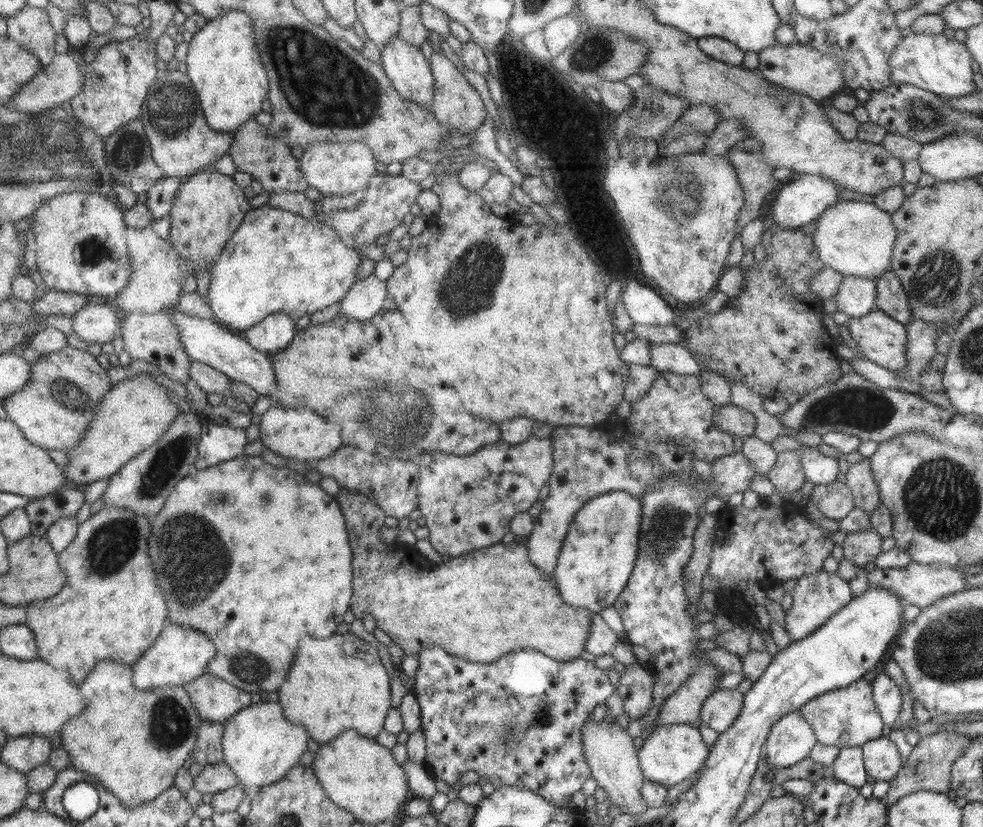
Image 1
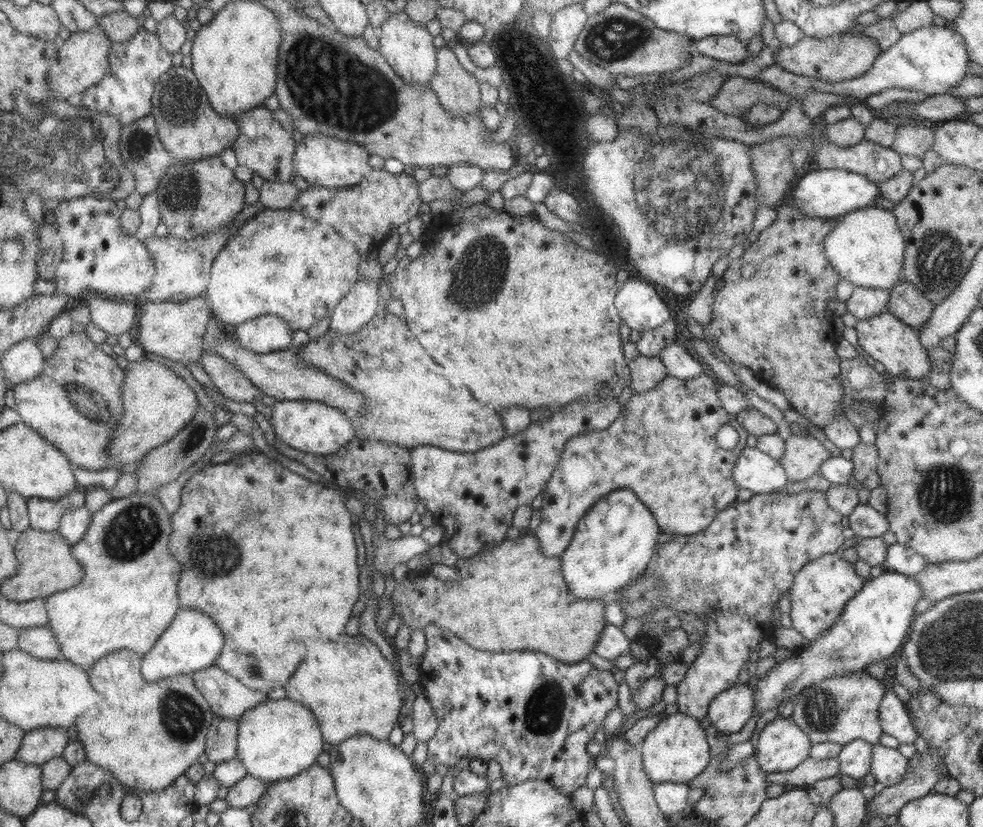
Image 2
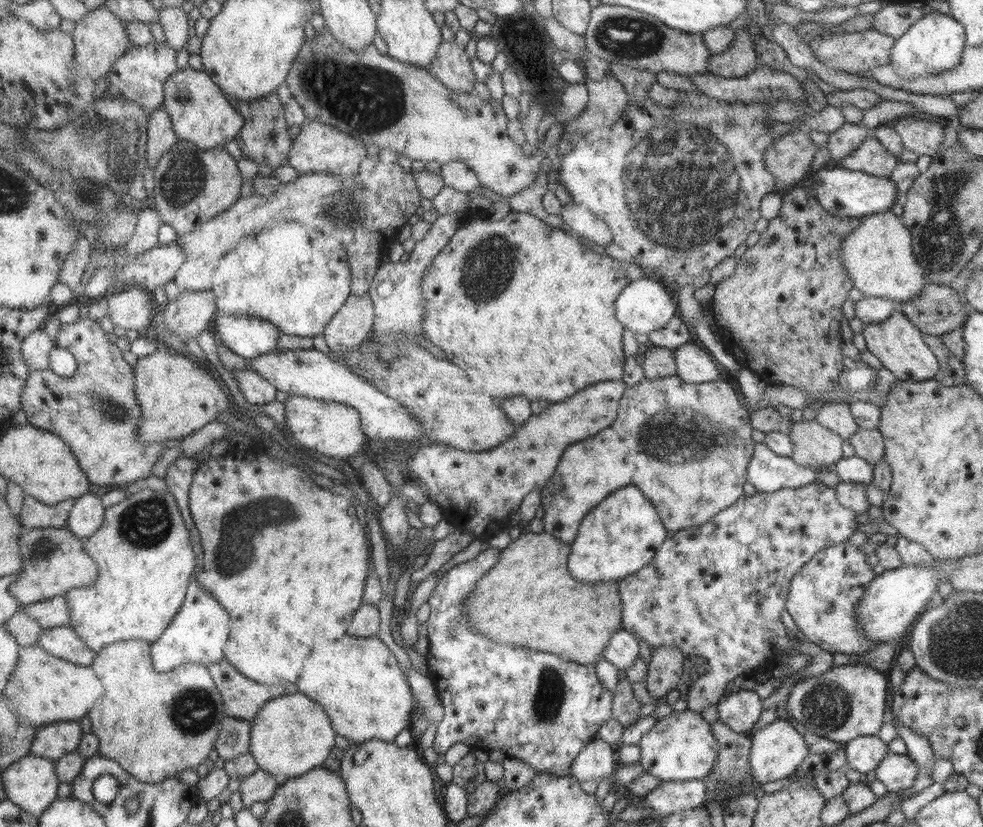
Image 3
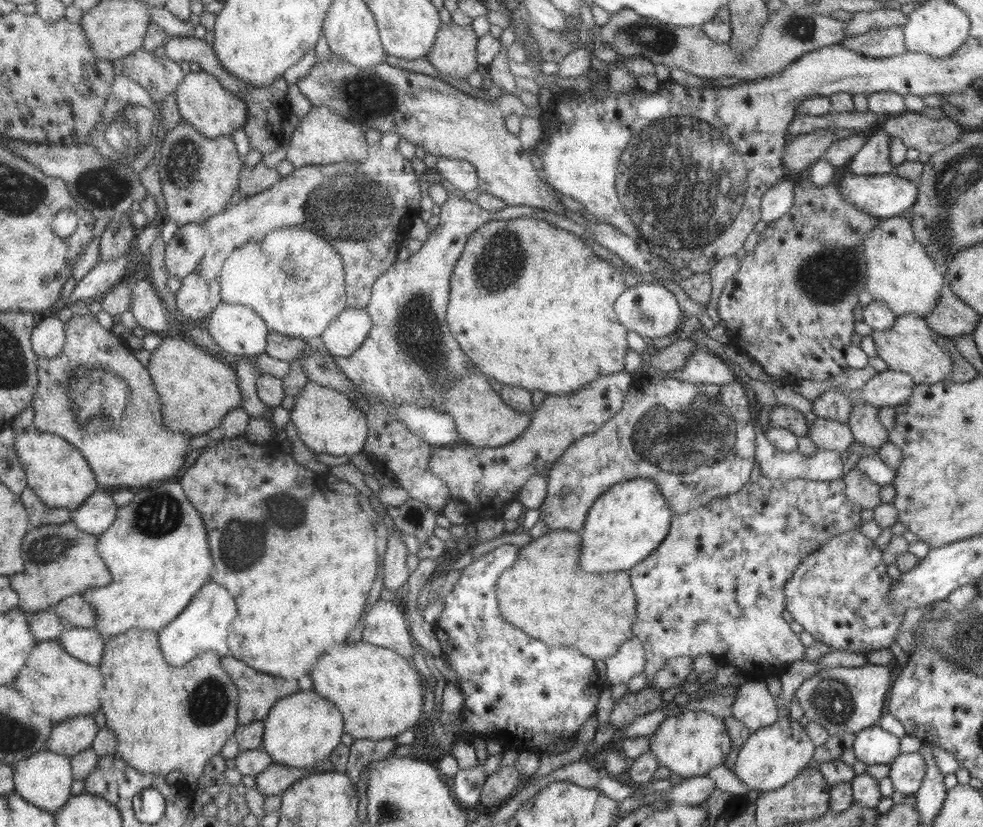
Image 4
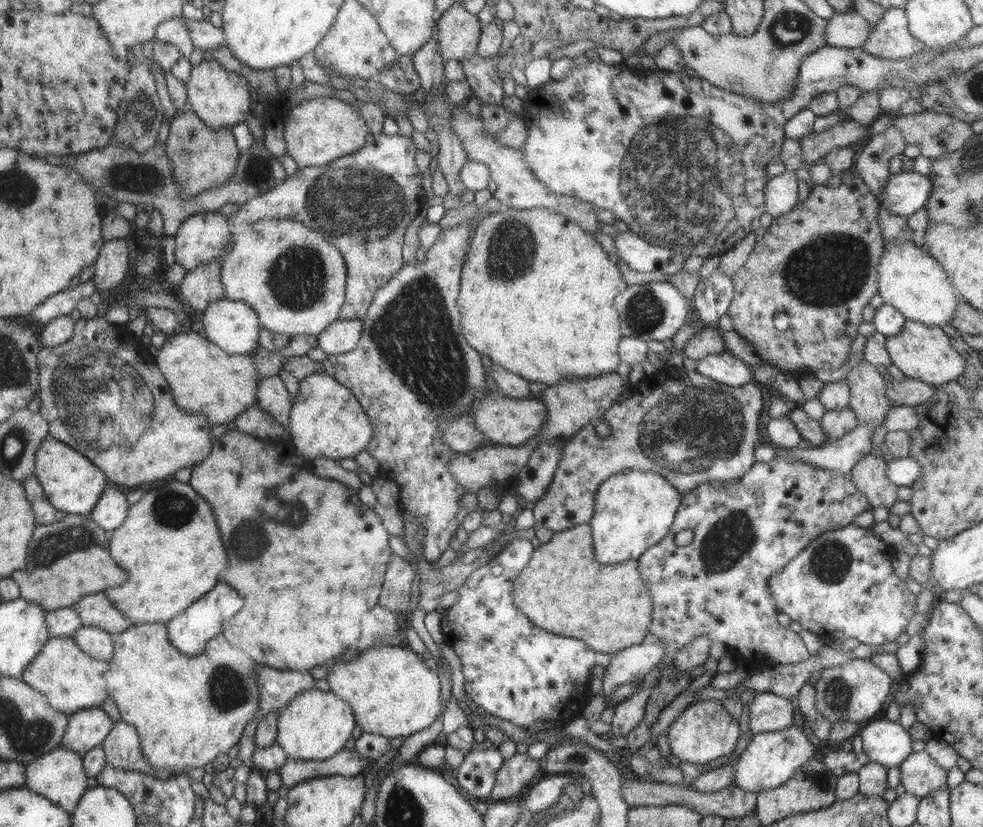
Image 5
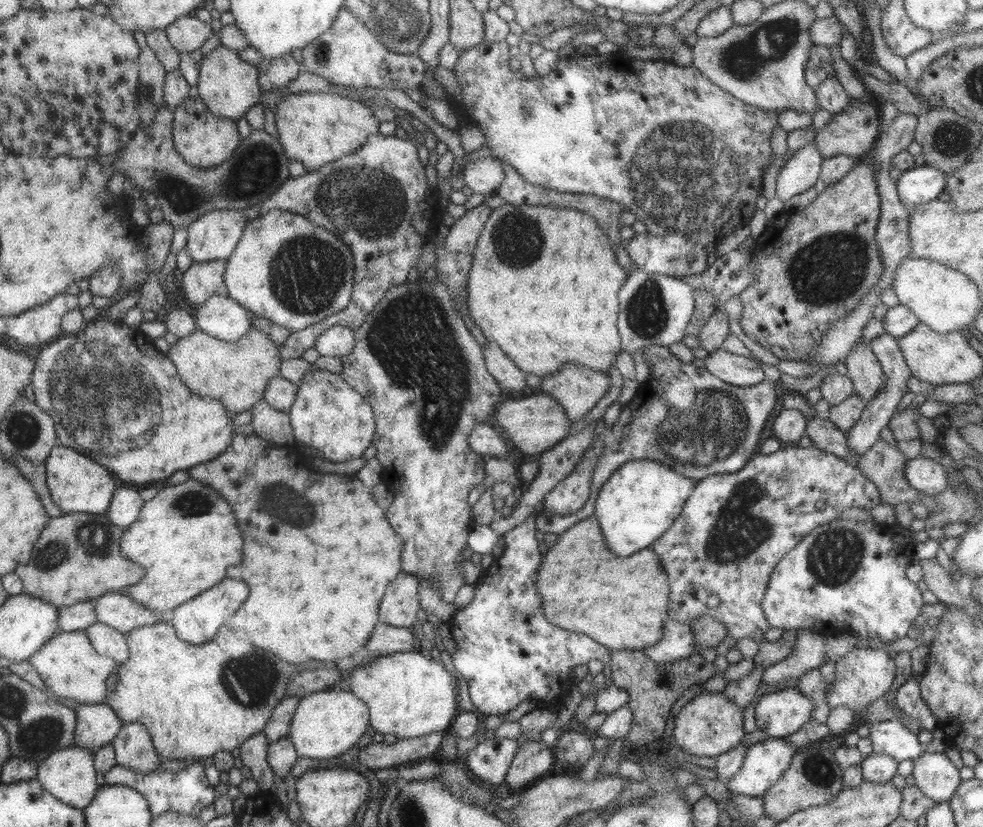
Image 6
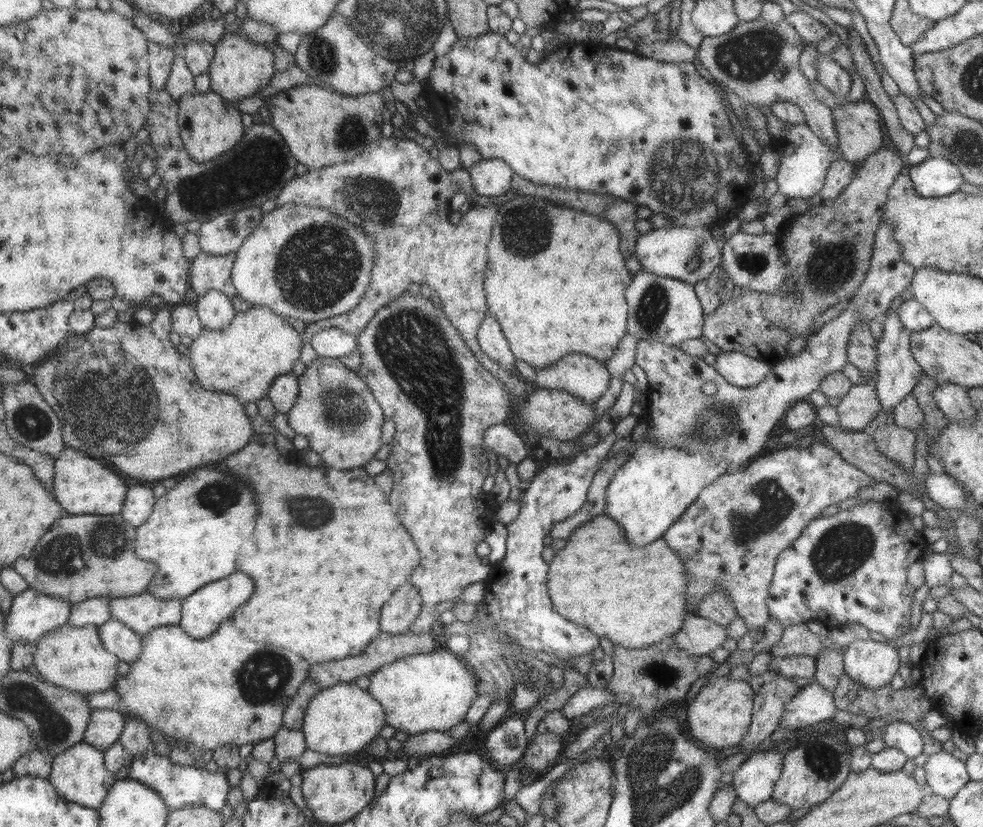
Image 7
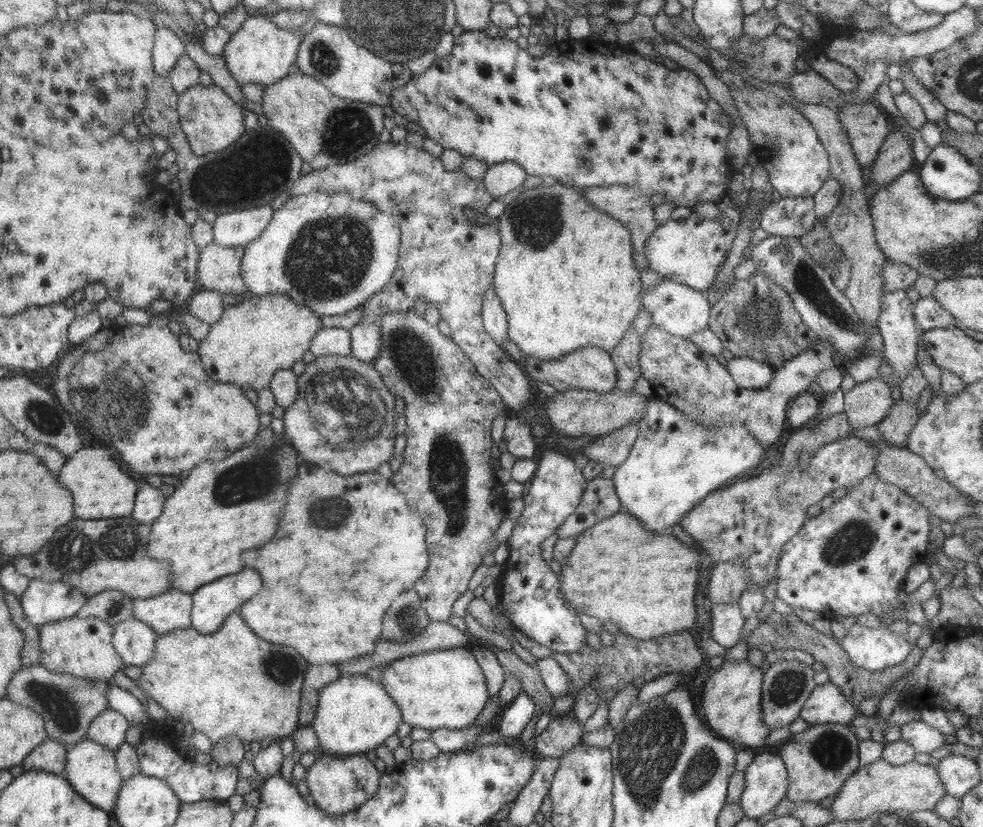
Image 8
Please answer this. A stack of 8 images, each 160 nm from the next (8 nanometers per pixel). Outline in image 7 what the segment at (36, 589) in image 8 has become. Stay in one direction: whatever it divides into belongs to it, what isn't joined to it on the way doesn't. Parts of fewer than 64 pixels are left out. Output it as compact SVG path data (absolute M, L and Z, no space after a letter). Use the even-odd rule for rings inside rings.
M32 589L16 595L6 613L5 635L14 642L39 642L48 632L67 624L73 603Z

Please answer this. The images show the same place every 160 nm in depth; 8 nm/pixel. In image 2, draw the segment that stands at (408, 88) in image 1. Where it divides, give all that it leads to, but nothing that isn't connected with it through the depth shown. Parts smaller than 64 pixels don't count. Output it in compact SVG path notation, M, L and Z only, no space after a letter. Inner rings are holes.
M397 12L388 20L375 28L375 34L379 40L378 53L383 54L388 65L392 66L400 79L408 85L428 85L435 77L436 48L432 46L432 34L426 27L415 24L405 12Z

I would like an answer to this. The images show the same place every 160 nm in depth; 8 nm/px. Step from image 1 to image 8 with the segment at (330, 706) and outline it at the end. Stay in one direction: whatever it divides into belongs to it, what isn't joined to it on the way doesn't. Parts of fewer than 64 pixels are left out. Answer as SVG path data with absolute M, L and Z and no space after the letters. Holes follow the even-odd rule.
M469 648L422 653L384 666L381 683L412 728L462 730L473 724L490 699L486 674L478 664Z

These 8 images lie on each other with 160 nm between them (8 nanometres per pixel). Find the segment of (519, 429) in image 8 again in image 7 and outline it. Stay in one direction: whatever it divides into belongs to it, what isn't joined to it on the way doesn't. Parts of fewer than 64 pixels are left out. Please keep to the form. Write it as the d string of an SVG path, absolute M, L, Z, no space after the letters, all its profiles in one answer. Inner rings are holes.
M514 424L492 425L483 436L483 446L497 456L504 456L510 463L518 464L528 456L528 448L522 440L522 436L514 430Z

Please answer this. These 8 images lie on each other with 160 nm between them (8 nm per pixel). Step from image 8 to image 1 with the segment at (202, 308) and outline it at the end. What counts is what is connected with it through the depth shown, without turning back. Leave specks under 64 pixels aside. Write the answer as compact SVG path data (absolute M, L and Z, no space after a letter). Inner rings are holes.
M272 313L262 322L247 328L246 340L264 353L286 350L298 334L296 321L285 313Z

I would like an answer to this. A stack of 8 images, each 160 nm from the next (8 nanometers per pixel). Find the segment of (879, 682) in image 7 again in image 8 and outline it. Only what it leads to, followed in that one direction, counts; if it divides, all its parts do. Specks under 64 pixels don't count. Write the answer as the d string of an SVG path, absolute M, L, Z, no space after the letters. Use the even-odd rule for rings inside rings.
M856 622L840 635L840 647L848 653L852 665L870 672L880 672L902 664L914 645L910 645L907 637L894 635L886 623L870 628Z

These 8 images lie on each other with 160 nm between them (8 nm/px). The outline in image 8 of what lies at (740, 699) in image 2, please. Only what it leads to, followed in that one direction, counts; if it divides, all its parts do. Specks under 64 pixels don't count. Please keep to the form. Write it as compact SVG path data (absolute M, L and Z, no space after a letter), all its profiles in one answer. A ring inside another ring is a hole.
M830 681L816 685L799 712L800 718L810 725L836 723L850 726L858 714L856 706Z

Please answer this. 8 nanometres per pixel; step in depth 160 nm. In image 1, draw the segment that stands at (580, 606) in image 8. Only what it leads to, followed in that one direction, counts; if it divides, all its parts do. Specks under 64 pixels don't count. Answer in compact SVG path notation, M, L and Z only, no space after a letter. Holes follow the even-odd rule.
M343 490L339 494L339 499L345 508L344 517L348 522L348 533L352 533L352 548L356 548L356 574L355 574L355 594L352 596L351 609L355 618L363 619L364 616L373 616L377 627L383 630L406 653L420 653L424 649L428 649L430 645L438 645L448 653L460 660L477 664L496 663L496 660L505 655L512 654L517 651L535 649L542 652L548 657L556 661L570 662L570 660L578 659L587 646L587 638L591 630L591 618L593 612L587 608L572 608L572 605L564 604L560 598L560 590L556 586L554 575L546 577L546 572L542 572L535 565L532 565L531 558L528 557L527 546L519 544L518 539L512 544L496 544L492 547L480 549L477 552L470 552L467 555L452 557L444 560L441 564L433 563L426 560L422 554L414 546L394 546L394 542L386 544L380 538L380 528L382 522L385 522L386 514L382 516L382 509L370 500L366 495L351 491Z

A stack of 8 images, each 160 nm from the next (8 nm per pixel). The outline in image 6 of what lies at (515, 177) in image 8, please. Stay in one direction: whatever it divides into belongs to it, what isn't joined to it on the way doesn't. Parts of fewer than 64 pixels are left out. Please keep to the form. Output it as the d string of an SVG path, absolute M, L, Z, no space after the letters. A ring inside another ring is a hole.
M484 153L469 160L463 172L466 186L485 196L494 195L504 180L501 161Z

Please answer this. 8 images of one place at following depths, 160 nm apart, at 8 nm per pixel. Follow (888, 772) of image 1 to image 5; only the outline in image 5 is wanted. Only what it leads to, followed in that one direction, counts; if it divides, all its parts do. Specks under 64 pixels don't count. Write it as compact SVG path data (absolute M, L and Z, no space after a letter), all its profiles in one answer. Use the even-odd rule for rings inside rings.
M925 751L913 752L900 764L900 782L907 794L918 799L930 792L944 790L947 786L947 772Z

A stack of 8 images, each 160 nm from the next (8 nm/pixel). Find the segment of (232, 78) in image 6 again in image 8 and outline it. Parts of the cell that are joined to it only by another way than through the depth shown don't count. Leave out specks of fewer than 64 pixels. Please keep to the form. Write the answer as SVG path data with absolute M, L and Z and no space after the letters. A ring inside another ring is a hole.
M267 16L248 17L224 46L226 68L240 87L246 84L272 85L296 69L302 34L300 27L289 32L278 28Z

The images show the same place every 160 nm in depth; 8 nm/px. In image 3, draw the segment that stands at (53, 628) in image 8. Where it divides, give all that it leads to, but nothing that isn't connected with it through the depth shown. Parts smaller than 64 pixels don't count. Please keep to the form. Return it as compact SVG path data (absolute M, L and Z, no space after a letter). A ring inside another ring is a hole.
M34 645L20 647L19 662L4 687L3 695L11 701L15 713L35 726L80 721L103 698L106 688L94 669L62 660Z

